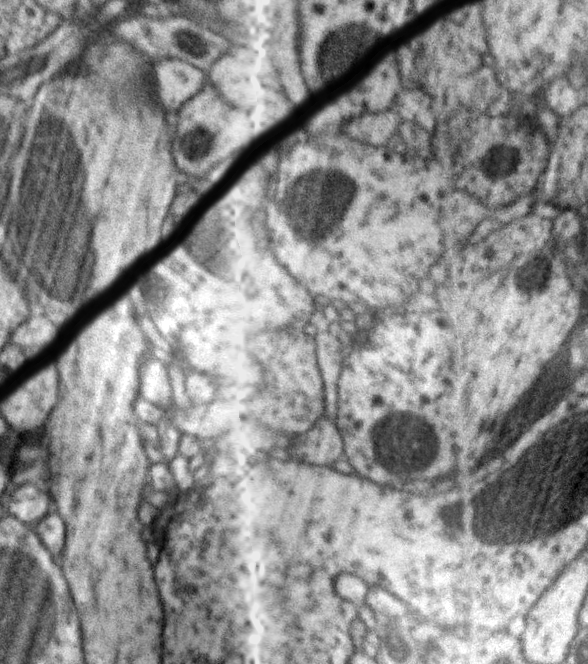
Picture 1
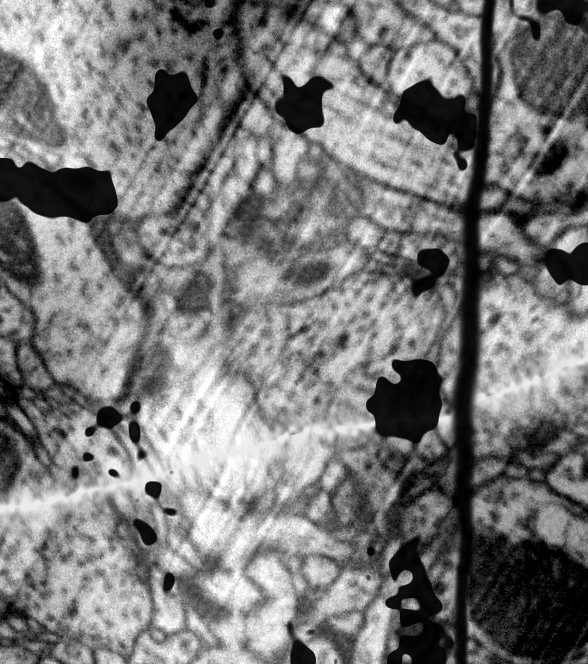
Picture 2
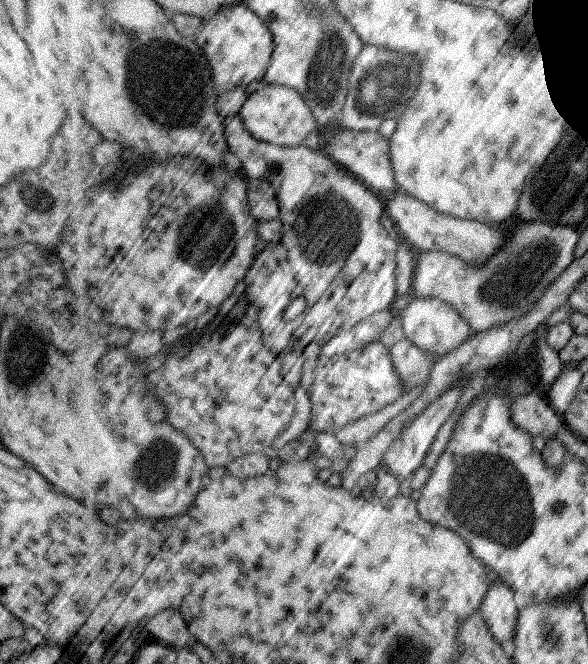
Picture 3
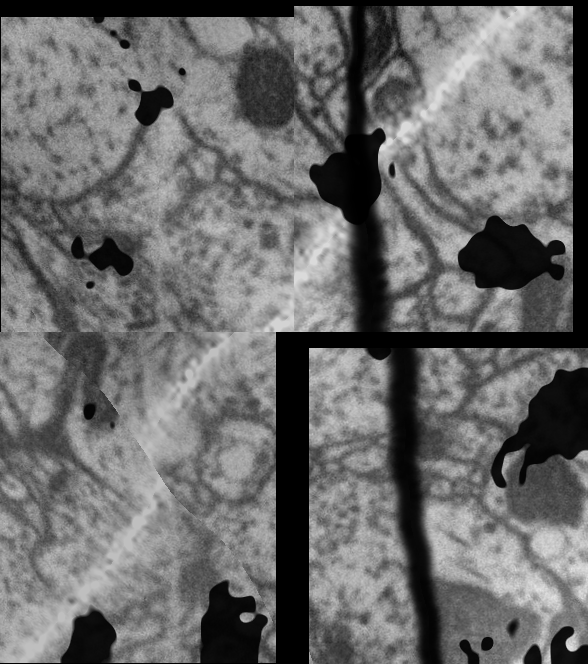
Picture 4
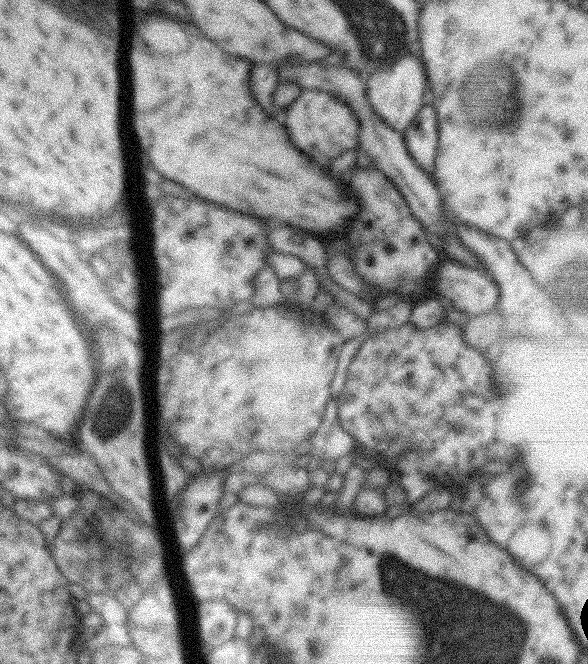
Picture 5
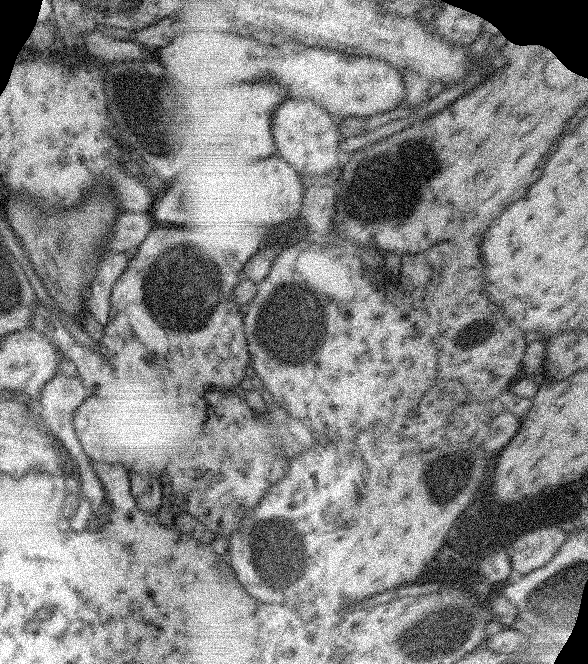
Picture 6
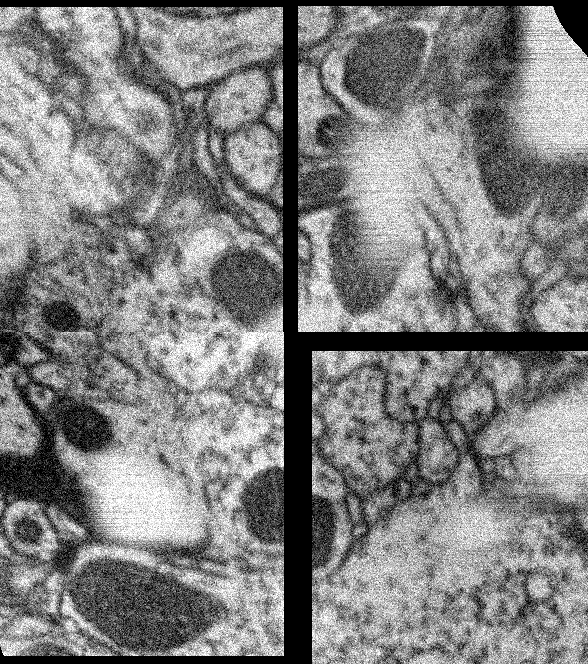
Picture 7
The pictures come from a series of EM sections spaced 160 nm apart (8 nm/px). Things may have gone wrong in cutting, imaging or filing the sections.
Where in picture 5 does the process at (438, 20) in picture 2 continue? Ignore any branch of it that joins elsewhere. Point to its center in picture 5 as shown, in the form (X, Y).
(397, 93)

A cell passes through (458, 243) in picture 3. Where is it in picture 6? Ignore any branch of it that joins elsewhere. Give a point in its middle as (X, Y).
(130, 227)

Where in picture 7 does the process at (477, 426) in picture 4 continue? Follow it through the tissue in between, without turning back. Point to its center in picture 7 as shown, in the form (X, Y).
(473, 406)

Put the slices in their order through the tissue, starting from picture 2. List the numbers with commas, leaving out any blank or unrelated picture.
2, 5, 4, 3, 6, 7, 1

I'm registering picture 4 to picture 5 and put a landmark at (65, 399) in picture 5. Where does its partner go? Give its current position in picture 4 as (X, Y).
(55, 413)

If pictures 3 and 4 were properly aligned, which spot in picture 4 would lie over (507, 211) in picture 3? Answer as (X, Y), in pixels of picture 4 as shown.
(548, 200)

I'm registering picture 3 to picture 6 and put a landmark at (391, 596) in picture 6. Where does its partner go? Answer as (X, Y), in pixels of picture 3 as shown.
(34, 465)

